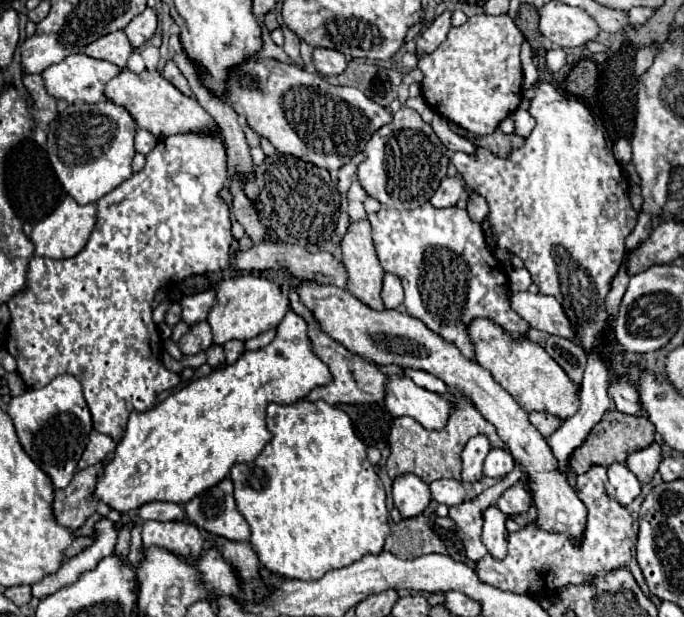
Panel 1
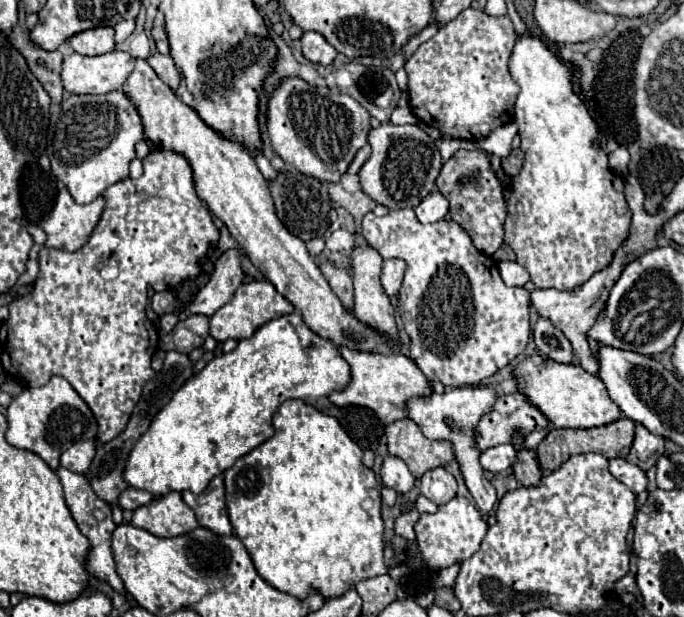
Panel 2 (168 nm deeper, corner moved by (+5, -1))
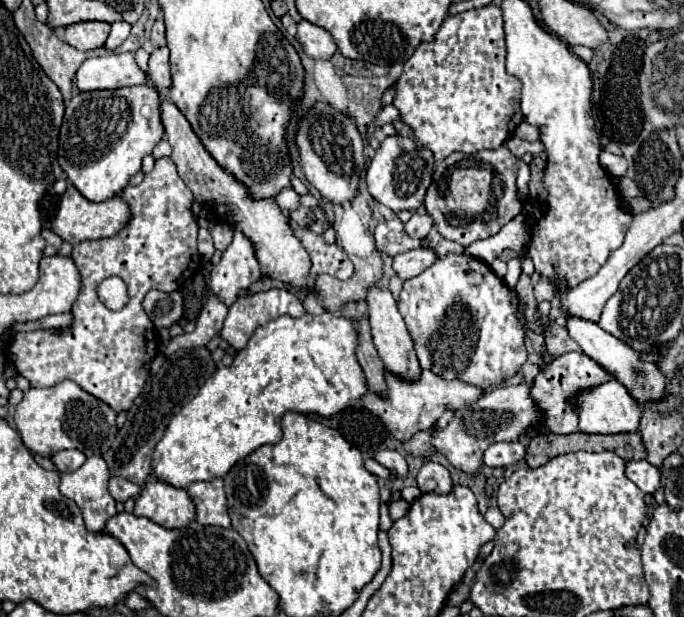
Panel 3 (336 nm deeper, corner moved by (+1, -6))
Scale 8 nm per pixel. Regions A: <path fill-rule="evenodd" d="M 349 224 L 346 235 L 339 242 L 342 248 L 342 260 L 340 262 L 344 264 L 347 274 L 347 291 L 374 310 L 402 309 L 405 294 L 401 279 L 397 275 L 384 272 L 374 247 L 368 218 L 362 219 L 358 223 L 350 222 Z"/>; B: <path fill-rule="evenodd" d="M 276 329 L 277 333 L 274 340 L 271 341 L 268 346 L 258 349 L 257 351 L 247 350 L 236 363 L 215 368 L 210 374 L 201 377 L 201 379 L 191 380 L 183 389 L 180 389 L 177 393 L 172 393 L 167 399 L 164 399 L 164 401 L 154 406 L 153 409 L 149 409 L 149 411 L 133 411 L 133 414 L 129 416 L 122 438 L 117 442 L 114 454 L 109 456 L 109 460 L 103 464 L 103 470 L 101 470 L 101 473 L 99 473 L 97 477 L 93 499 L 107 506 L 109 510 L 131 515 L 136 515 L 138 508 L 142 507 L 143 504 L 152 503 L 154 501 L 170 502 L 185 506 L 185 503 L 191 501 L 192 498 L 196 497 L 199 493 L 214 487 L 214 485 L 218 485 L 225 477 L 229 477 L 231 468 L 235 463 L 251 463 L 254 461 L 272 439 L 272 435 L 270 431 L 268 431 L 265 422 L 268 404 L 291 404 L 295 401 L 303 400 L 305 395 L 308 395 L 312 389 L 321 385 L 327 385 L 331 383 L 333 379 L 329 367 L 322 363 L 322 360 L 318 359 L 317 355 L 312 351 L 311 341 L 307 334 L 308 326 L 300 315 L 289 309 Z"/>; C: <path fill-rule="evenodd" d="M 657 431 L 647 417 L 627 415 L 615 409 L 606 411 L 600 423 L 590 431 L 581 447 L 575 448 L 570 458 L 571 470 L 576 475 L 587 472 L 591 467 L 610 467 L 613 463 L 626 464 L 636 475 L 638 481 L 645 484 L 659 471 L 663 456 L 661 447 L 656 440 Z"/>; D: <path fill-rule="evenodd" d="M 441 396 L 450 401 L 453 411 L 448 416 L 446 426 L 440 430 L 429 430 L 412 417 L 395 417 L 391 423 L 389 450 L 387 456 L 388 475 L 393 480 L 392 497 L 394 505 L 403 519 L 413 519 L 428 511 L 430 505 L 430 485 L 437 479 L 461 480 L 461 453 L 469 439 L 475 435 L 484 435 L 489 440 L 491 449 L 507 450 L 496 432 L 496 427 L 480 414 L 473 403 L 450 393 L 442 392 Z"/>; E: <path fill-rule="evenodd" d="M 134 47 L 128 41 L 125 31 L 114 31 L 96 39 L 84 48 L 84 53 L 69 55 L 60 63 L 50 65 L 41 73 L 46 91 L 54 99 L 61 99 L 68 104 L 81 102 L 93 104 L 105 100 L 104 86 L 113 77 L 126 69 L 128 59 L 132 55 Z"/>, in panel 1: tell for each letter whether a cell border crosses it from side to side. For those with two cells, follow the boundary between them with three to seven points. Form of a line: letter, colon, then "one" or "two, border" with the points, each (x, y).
A: two, border (385, 272), (382, 277), (380, 290), (380, 297), (384, 308)
B: one
C: two, border (656, 442), (654, 441), (648, 446), (632, 452), (626, 458), (625, 463)
D: two, border (393, 480), (402, 474), (411, 473), (421, 478), (429, 486)
E: two, border (83, 53), (93, 58), (107, 60), (120, 69)

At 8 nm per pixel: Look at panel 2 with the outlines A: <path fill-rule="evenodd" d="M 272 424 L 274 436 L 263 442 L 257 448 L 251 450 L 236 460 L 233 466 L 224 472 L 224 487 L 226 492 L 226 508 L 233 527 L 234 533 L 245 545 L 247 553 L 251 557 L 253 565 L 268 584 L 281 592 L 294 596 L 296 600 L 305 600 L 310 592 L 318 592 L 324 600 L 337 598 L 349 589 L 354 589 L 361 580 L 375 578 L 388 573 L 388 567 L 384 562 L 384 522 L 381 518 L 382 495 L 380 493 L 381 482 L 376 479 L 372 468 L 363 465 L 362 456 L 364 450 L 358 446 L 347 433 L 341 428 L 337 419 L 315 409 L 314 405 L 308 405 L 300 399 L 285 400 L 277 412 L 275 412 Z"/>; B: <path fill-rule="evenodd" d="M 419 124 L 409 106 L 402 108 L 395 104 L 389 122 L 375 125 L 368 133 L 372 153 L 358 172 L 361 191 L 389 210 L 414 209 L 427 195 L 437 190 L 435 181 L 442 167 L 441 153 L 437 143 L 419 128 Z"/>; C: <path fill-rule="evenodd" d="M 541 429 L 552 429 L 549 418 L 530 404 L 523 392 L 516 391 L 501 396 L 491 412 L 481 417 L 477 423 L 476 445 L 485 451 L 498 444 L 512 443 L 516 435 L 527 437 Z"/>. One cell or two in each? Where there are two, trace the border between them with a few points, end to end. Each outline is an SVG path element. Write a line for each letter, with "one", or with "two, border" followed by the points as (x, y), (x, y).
A: one
B: two, border (388, 122), (393, 124), (413, 123), (417, 125)
C: one

